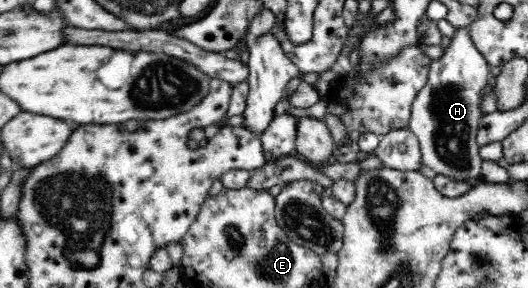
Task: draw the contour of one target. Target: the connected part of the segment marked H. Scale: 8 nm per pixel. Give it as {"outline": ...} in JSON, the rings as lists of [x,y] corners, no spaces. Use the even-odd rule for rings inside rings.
{"outline":[[[465,27],[454,33],[454,39],[439,58],[433,59],[429,65],[427,83],[415,96],[411,107],[408,131],[411,131],[420,144],[422,163],[437,175],[453,179],[454,183],[473,185],[482,179],[482,164],[477,144],[477,128],[481,117],[481,91],[489,79],[491,68],[487,66],[485,56],[479,53],[469,38],[469,28]]]}

